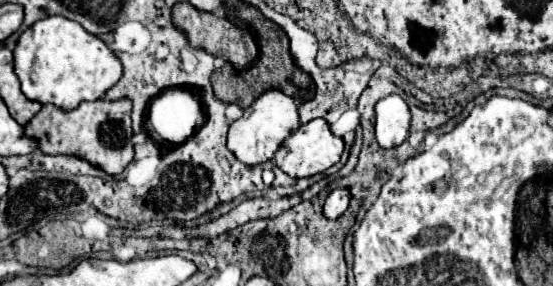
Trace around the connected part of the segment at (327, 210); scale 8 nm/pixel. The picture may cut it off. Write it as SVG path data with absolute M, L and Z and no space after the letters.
M335 189L335 191L331 191L327 201L325 201L325 205L323 205L323 215L327 219L341 217L345 213L347 205L349 205L349 199L351 199L349 189Z

